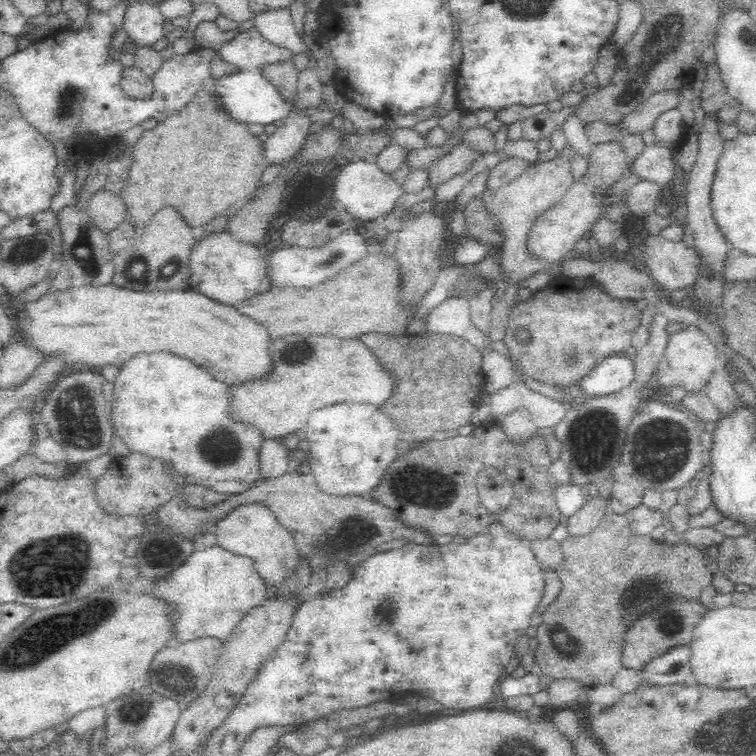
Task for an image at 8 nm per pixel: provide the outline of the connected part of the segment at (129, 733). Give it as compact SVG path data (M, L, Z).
M138 688L126 695L115 698L105 703L107 710L108 728L106 728L106 750L110 754L120 750L132 742L141 742L146 750L160 744L175 731L178 719L182 714L178 701L148 688Z

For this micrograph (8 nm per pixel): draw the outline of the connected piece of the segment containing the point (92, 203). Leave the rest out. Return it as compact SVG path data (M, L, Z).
M106 190L98 191L89 200L86 213L92 224L104 234L110 234L116 227L128 220L125 201Z

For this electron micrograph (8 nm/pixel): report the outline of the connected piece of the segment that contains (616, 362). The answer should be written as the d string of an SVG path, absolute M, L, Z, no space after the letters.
M626 352L610 354L594 365L590 374L581 382L581 388L590 397L614 394L628 388L635 381L636 373L635 360L628 357Z

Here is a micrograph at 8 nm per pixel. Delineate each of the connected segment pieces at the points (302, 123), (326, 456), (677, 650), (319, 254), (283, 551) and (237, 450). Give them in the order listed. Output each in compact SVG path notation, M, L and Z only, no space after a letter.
M295 108L283 126L269 135L263 155L266 165L280 164L296 155L311 130L311 123L305 112Z
M332 404L310 414L306 424L306 440L310 442L307 455L311 465L311 474L314 476L318 487L330 496L346 497L372 495L378 488L382 476L386 474L388 466L396 460L396 446L398 446L398 432L392 426L390 418L386 418L376 406L368 404Z
M689 645L673 646L646 660L639 669L642 682L648 685L680 684L681 687L696 685L698 682L692 674Z
M347 227L337 237L326 240L320 247L305 248L298 245L290 245L287 248L278 249L268 257L269 272L273 277L275 286L314 286L332 278L342 269L350 267L367 255L367 237L352 227Z
M262 502L239 504L230 510L223 518L215 521L212 528L217 538L217 546L242 556L256 559L260 574L267 580L272 589L281 582L284 576L292 572L300 554L296 550L293 536L285 526L278 521L274 511Z
M150 350L130 356L114 378L112 404L107 404L114 434L118 434L118 440L131 452L164 460L164 464L174 467L176 474L184 478L185 485L202 486L229 496L246 492L262 478L259 460L266 438L253 420L237 418L231 407L232 388L198 364L168 350Z

